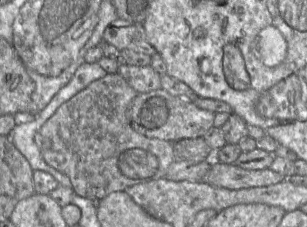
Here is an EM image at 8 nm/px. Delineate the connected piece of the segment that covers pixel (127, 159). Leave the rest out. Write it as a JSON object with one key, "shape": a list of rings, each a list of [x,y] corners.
{"shape":[[[107,73],[104,77],[91,82],[83,90],[79,91],[72,98],[61,104],[55,113],[40,127],[35,135],[35,142],[41,152],[45,162],[55,168],[62,174],[66,175],[71,181],[71,187],[78,196],[99,201],[109,194],[117,191],[125,191],[126,188],[146,183],[152,180],[165,177],[169,166],[175,161],[174,143],[162,139],[146,137],[136,132],[129,122],[129,108],[138,93],[127,83],[119,73]]]}

